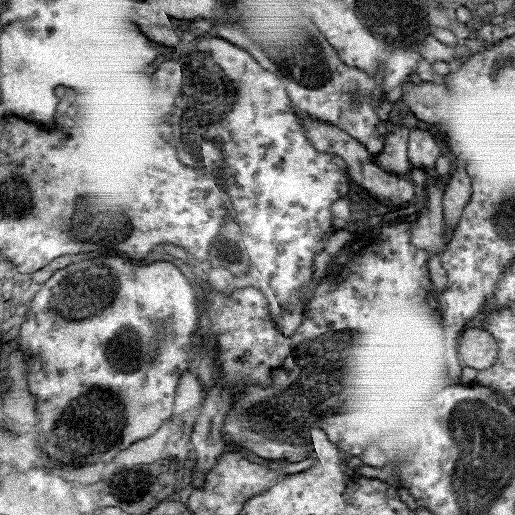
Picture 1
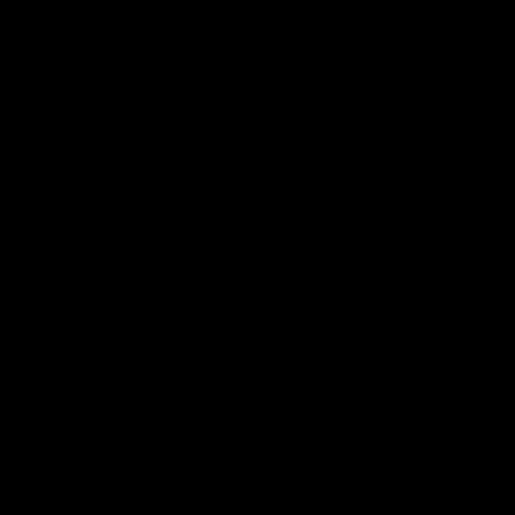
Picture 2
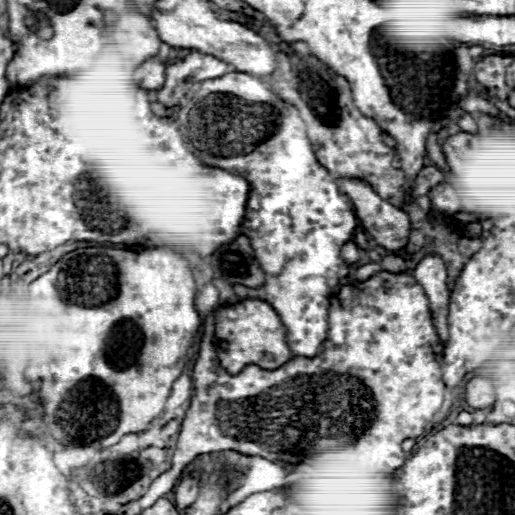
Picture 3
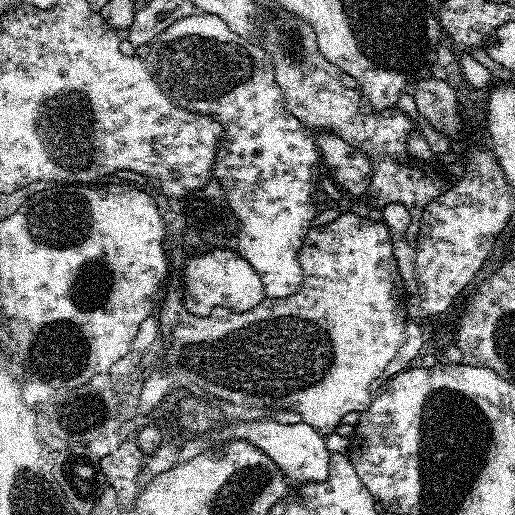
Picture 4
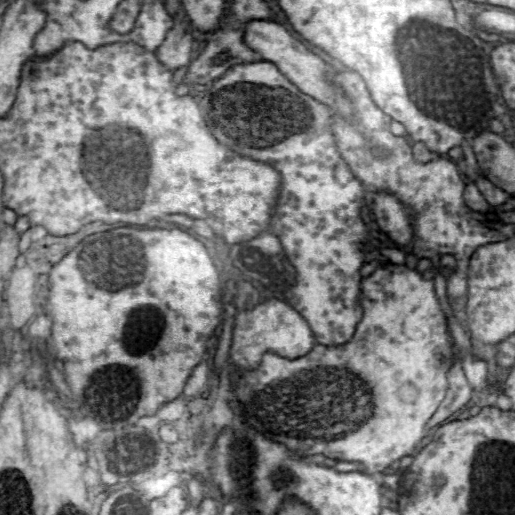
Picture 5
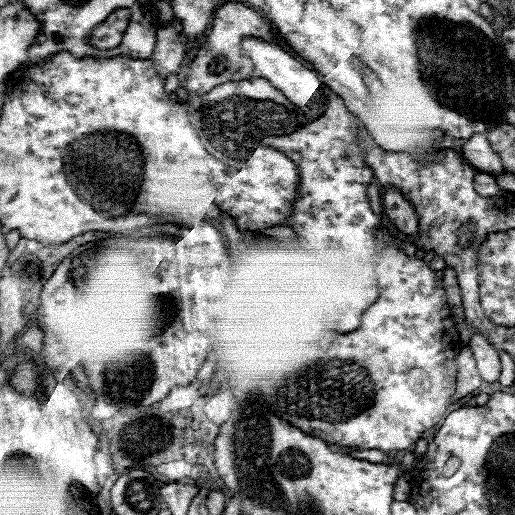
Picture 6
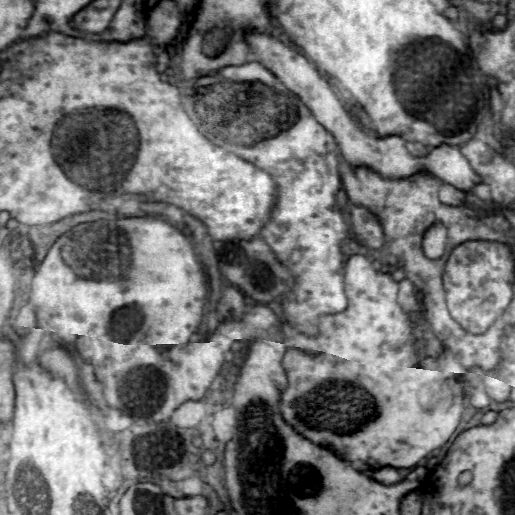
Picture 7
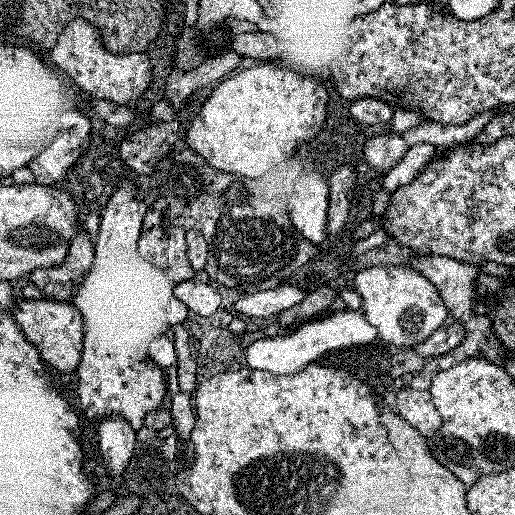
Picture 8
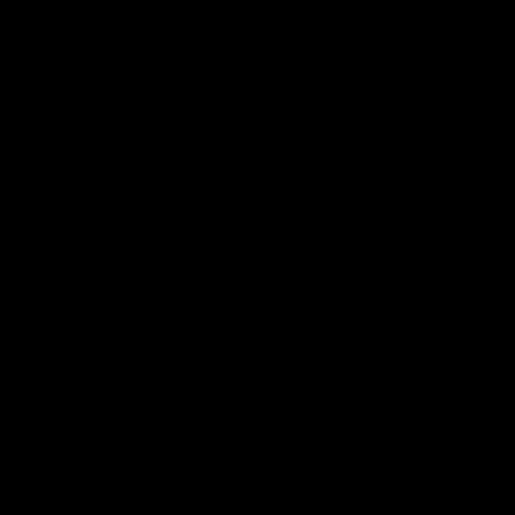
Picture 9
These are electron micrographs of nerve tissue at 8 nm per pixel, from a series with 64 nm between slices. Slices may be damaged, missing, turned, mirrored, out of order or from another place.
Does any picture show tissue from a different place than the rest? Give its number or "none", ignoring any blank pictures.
8

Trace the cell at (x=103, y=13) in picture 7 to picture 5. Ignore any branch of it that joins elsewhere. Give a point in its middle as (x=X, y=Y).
(x=124, y=20)

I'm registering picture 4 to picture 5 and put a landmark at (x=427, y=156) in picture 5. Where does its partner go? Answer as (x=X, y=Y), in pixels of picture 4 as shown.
(x=376, y=108)

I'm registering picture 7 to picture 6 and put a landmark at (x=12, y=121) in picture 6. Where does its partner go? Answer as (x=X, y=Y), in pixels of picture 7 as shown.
(x=2, y=104)

